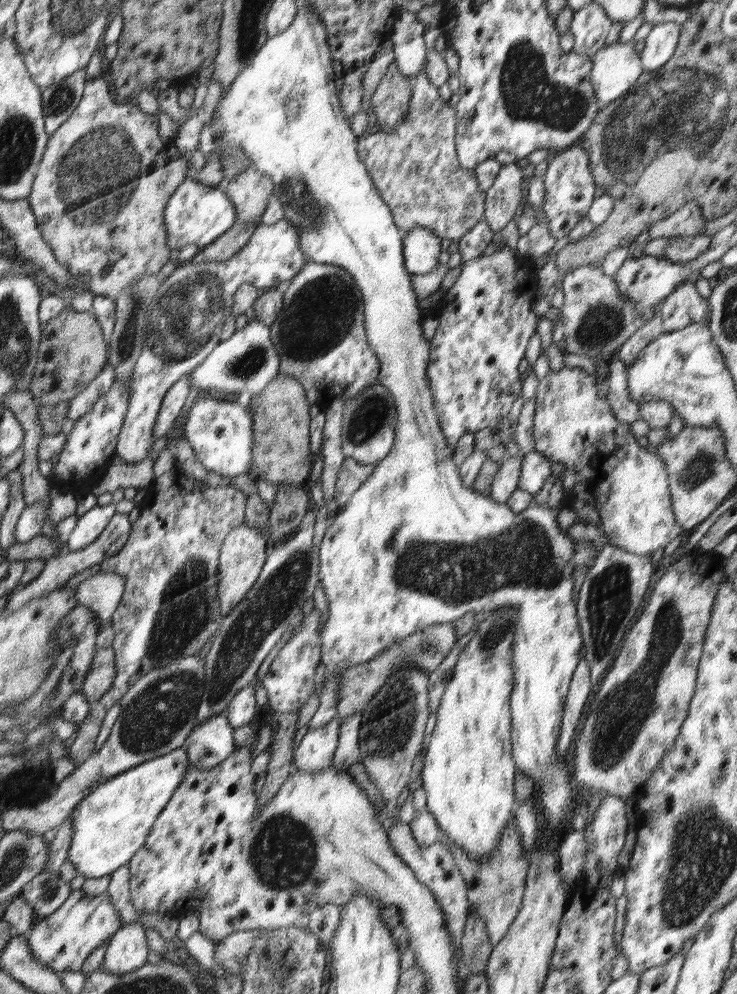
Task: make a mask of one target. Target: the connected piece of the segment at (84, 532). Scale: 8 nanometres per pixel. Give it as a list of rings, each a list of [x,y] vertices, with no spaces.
[[[114,503],[96,505],[78,517],[76,526],[66,540],[66,551],[75,551],[92,544],[116,514]]]

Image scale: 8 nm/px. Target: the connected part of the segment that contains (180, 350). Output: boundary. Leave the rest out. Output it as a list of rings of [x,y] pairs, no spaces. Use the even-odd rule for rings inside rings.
[[[286,217],[270,226],[260,224],[251,234],[245,248],[242,248],[228,261],[204,261],[196,264],[186,262],[178,266],[171,275],[162,279],[146,312],[145,327],[141,334],[143,347],[131,376],[129,410],[112,460],[140,464],[144,458],[149,456],[155,441],[154,423],[166,392],[179,378],[185,374],[191,374],[195,368],[198,368],[219,343],[223,324],[233,309],[235,292],[242,284],[250,283],[265,291],[276,288],[284,280],[292,280],[301,271],[306,256],[298,248],[298,237],[297,228]]]

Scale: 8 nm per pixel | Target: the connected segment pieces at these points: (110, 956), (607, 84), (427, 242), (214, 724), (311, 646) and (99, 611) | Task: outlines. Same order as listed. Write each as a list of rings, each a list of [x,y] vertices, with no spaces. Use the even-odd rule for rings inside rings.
[[[140,921],[123,925],[106,945],[101,968],[108,972],[126,974],[147,962],[149,946],[145,928]]]
[[[634,40],[630,42],[616,41],[606,44],[595,54],[591,81],[600,108],[606,108],[610,102],[624,95],[643,73],[640,53],[635,49],[636,43]]]
[[[416,226],[403,234],[404,264],[409,274],[422,275],[434,270],[442,252],[440,236],[423,226]]]
[[[225,713],[196,723],[186,743],[189,764],[208,770],[224,762],[234,752],[234,730]]]
[[[314,607],[310,614],[303,615],[298,632],[285,642],[285,646],[274,658],[268,674],[261,680],[267,690],[268,704],[278,714],[299,710],[315,693],[314,674],[321,663],[321,633],[318,623],[320,623],[320,612]]]
[[[98,573],[76,588],[78,605],[90,607],[100,625],[111,627],[112,616],[124,596],[125,580],[114,573]]]

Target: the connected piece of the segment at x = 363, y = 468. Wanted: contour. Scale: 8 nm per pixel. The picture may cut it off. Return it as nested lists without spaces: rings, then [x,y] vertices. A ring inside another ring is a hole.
[[[347,458],[340,467],[333,500],[341,506],[360,488],[360,485],[371,475],[376,464],[361,463],[353,458]]]

